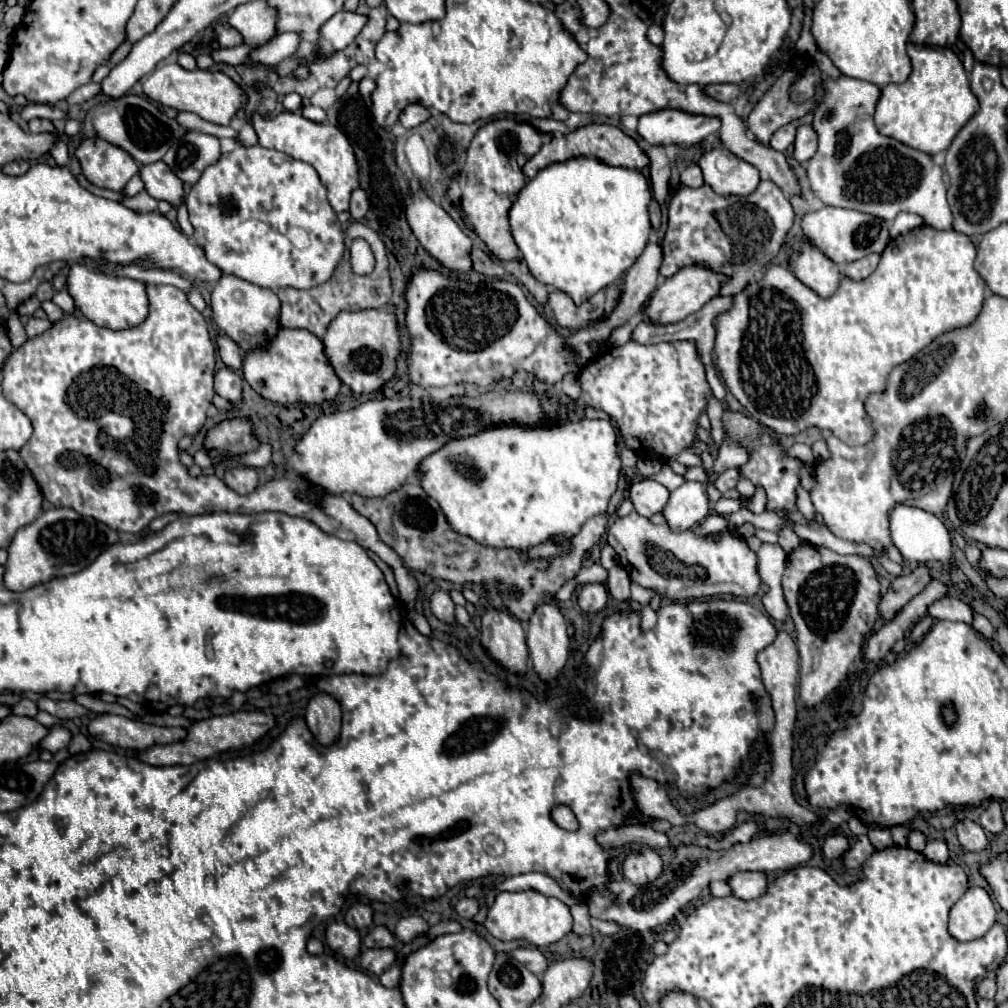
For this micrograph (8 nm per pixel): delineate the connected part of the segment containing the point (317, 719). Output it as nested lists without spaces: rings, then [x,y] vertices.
[[[318,693],[306,709],[306,725],[316,743],[328,747],[340,735],[340,705],[326,693]]]

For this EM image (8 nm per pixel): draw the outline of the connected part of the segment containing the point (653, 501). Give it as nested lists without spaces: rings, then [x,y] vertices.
[[[644,479],[630,485],[630,501],[638,515],[652,517],[654,513],[660,513],[668,501],[668,489],[660,485],[654,479]]]

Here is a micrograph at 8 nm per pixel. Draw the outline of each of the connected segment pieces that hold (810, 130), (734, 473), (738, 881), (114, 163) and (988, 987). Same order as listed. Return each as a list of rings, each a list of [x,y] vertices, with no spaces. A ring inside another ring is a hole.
[[[800,125],[796,131],[796,143],[794,143],[794,153],[792,157],[800,163],[812,159],[812,155],[816,153],[818,147],[818,139],[816,139],[816,131],[812,125]]]
[[[737,468],[726,470],[726,473],[722,473],[722,475],[716,479],[716,489],[718,489],[720,493],[726,493],[726,491],[734,489],[736,483],[738,483],[738,477],[740,477],[740,475]]]
[[[736,873],[736,875],[732,875],[732,879],[728,879],[728,885],[730,885],[734,897],[752,901],[766,891],[768,875],[764,875],[764,873]]]
[[[84,139],[74,151],[74,159],[80,161],[82,175],[100,189],[122,191],[138,173],[138,163],[132,155],[106,139]]]
[[[982,979],[982,981],[976,985],[976,993],[978,993],[978,997],[994,999],[994,993],[996,993],[996,981],[994,981],[994,979]]]

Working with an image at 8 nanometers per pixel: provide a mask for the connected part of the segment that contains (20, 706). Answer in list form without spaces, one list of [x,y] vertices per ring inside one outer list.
[[[22,699],[20,703],[14,705],[14,715],[36,717],[36,713],[38,713],[38,707],[36,707],[36,701],[32,701],[32,699]]]

